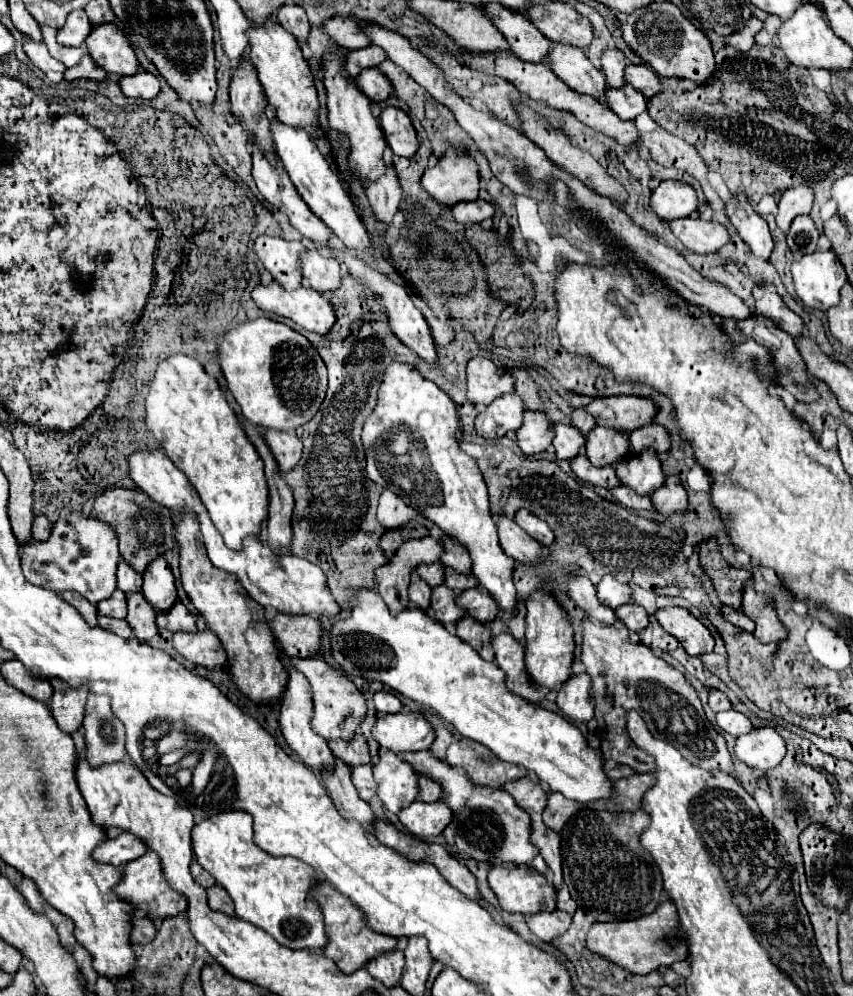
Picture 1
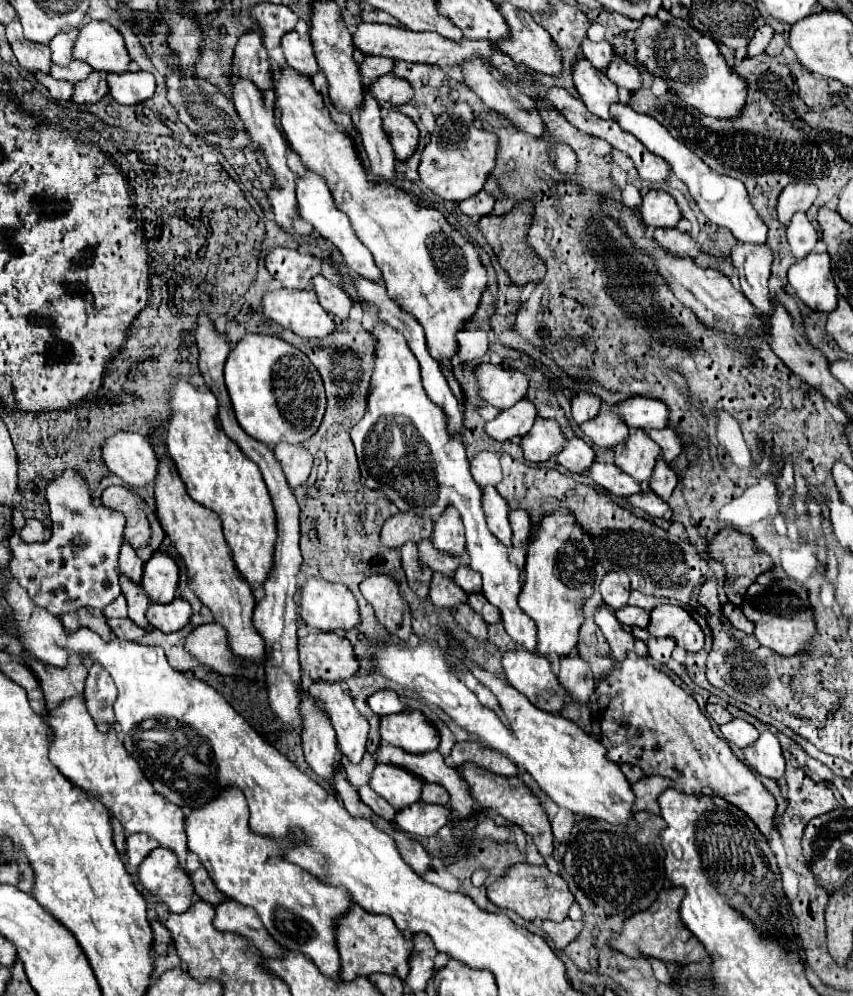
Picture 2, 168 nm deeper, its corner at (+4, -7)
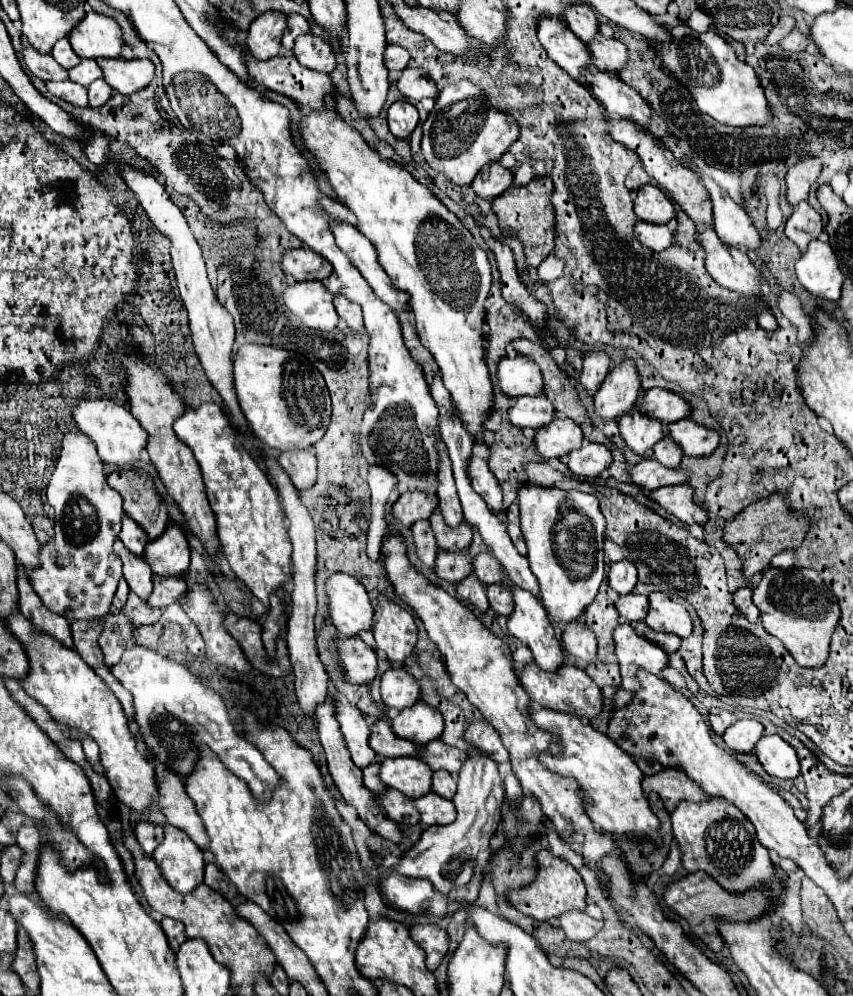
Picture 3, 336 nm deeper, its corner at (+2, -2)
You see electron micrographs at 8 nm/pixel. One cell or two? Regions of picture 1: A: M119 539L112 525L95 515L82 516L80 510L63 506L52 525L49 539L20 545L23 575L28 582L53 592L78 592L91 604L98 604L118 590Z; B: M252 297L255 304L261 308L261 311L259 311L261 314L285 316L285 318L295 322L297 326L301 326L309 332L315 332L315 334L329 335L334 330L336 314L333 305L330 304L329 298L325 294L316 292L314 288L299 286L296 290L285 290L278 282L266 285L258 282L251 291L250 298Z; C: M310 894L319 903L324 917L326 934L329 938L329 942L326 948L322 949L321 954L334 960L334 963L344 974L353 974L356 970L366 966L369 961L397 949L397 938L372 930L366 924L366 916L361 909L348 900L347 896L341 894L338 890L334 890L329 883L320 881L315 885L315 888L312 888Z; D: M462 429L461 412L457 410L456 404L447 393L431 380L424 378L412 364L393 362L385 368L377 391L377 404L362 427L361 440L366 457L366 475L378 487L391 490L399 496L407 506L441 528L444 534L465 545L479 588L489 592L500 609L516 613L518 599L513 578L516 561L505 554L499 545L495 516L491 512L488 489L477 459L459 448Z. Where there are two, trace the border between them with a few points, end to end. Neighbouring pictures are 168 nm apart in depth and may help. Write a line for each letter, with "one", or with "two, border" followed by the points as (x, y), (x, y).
A: one
B: one
C: one
D: one

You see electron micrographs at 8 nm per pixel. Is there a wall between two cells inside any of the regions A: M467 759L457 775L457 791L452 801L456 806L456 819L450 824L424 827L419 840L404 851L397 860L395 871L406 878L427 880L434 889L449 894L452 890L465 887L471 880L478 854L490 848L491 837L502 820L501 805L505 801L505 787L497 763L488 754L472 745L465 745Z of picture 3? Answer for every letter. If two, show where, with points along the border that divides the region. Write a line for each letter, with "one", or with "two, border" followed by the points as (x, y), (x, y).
A: one

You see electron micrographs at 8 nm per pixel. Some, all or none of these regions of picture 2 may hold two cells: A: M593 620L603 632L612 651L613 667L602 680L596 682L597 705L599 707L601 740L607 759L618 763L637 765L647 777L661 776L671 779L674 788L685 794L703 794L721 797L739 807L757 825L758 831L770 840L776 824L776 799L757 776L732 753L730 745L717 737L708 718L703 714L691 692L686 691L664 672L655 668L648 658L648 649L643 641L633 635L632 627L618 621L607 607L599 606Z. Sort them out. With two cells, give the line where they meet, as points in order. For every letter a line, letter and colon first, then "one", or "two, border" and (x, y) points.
A: two, border (647, 658), (630, 651), (620, 660), (613, 659)

